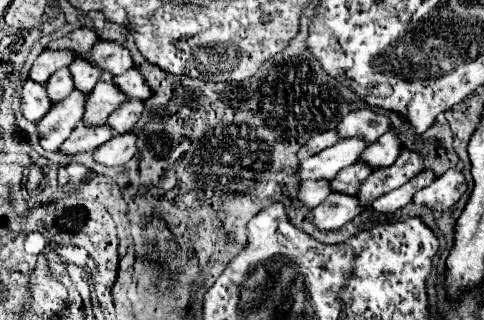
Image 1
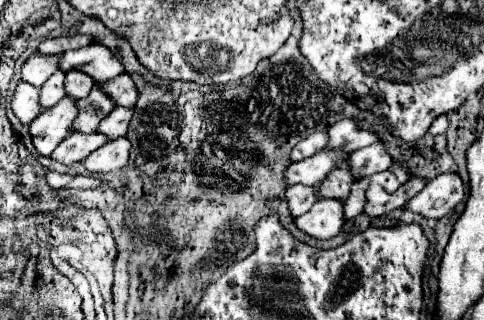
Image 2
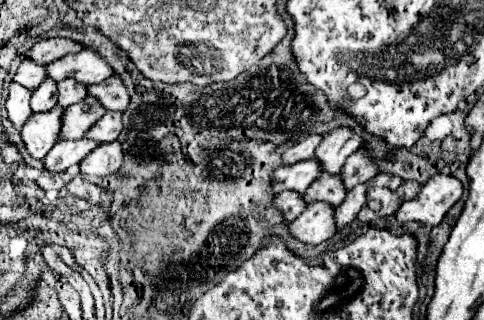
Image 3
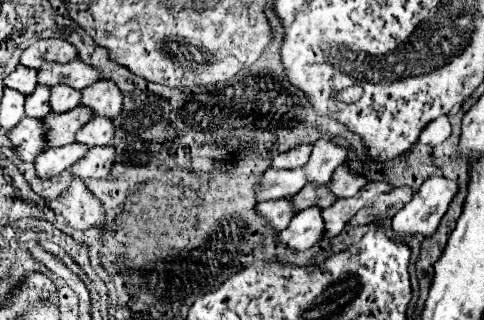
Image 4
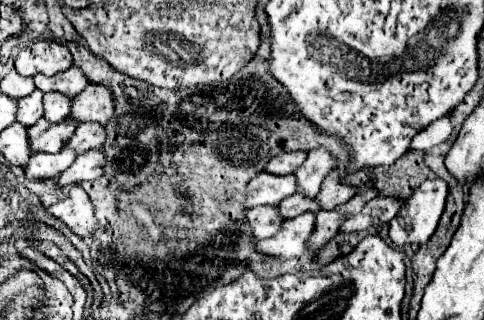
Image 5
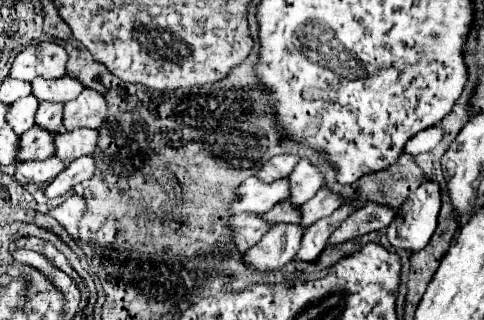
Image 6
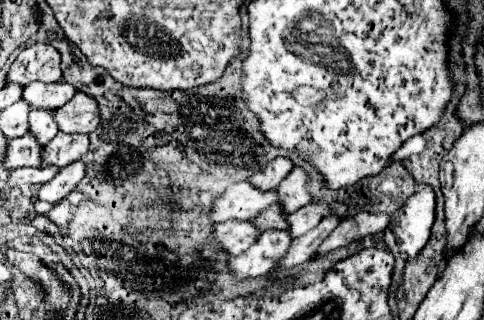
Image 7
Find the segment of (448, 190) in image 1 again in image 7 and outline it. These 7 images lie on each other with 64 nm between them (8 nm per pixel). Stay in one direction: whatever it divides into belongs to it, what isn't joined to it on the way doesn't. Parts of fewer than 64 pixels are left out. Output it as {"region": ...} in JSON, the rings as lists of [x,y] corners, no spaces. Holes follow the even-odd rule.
{"region":[[[422,186],[392,216],[388,228],[384,230],[384,242],[392,254],[414,258],[428,242],[432,224],[434,190],[430,186]]]}

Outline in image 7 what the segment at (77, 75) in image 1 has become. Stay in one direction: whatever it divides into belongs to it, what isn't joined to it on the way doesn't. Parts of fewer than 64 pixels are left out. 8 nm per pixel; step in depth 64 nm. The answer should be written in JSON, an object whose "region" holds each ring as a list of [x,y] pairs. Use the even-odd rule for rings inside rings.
{"region":[[[36,110],[28,116],[28,132],[40,140],[40,144],[48,144],[58,132],[58,126],[54,122],[54,110]]]}

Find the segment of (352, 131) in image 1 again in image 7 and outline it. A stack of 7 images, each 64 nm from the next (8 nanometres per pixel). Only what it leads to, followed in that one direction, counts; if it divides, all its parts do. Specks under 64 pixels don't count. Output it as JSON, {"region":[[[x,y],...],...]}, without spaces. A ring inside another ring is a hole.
{"region":[[[292,168],[292,172],[276,188],[278,202],[286,214],[292,214],[294,210],[298,210],[310,202],[306,182],[308,182],[306,174],[300,168]]]}

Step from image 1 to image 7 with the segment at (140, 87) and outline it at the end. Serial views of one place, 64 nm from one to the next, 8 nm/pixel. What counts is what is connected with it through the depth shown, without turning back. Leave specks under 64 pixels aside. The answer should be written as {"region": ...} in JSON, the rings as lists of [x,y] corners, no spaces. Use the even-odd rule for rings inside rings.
{"region":[[[76,92],[68,104],[56,110],[56,124],[64,134],[88,134],[96,130],[98,122],[100,112],[96,100],[82,92]]]}

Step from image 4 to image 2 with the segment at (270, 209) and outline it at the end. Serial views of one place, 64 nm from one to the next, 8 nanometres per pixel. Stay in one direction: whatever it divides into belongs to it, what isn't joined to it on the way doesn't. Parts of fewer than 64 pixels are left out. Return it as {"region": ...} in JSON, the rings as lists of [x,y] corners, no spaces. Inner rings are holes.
{"region":[[[296,184],[296,186],[290,186],[286,188],[286,194],[284,194],[286,202],[288,202],[288,210],[294,218],[302,216],[304,212],[308,212],[312,208],[312,204],[318,200],[316,196],[316,190],[312,186],[302,186],[302,184]]]}

